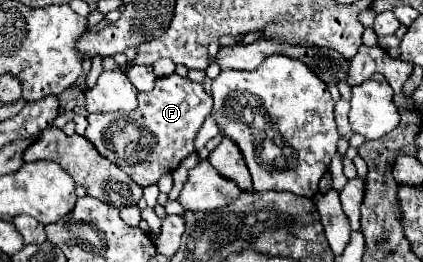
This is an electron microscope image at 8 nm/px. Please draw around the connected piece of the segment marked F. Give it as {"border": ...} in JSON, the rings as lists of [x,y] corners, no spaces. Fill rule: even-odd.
{"border":[[[172,73],[170,77],[156,79],[150,93],[138,93],[138,107],[134,111],[122,113],[122,127],[118,129],[118,135],[122,135],[124,145],[114,145],[114,131],[110,131],[110,127],[114,127],[114,113],[88,115],[88,129],[84,137],[90,139],[90,143],[96,143],[96,151],[122,167],[134,183],[146,187],[156,183],[162,175],[172,173],[182,159],[196,151],[194,137],[210,111],[212,97],[204,91],[204,87],[188,77]],[[124,119],[128,125],[124,125]]]}

